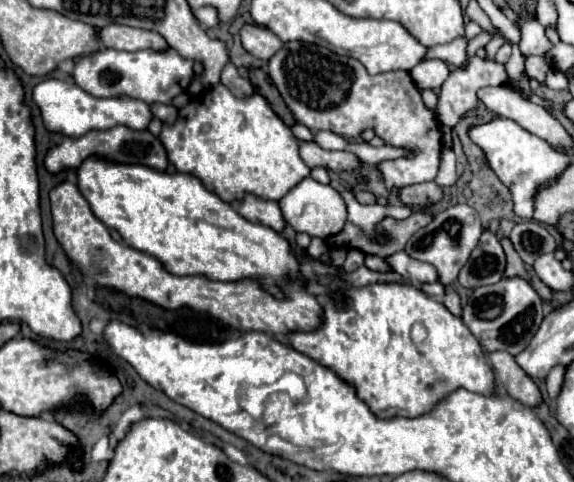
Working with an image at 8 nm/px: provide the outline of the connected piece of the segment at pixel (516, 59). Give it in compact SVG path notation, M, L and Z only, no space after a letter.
M513 44L513 54L511 54L511 58L509 58L509 62L507 62L507 72L509 72L509 78L513 78L513 80L519 80L519 84L523 86L523 90L527 90L527 92L531 92L529 90L529 84L527 84L527 80L523 80L523 54L519 52L519 48Z

